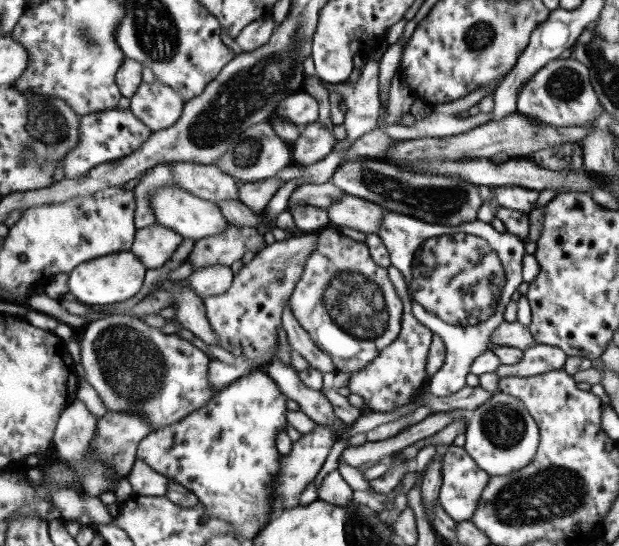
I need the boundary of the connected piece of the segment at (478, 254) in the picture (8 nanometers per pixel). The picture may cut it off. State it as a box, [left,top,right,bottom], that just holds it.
[376,210,525,397]

